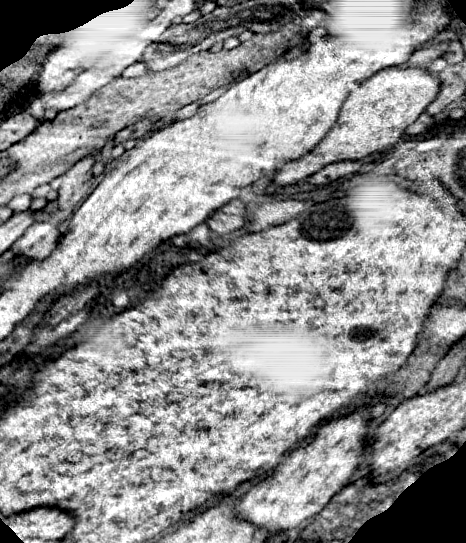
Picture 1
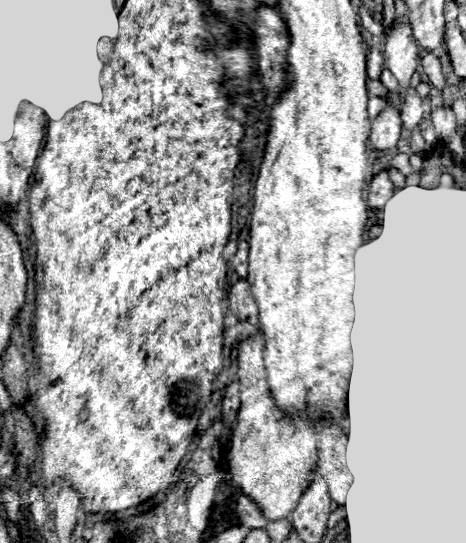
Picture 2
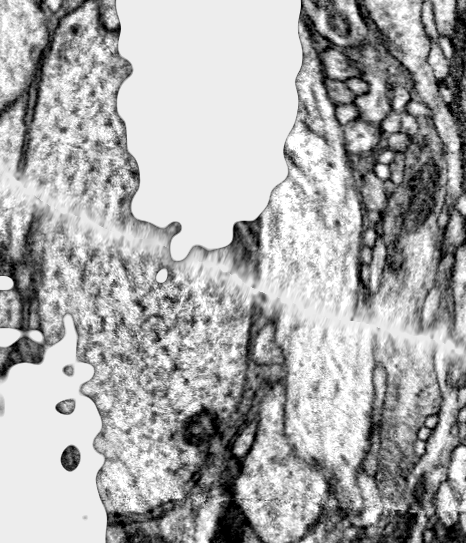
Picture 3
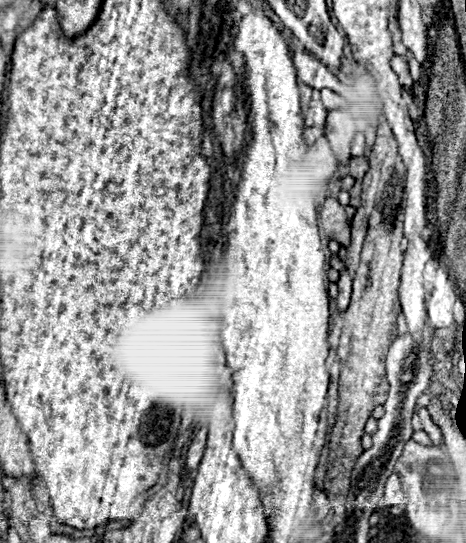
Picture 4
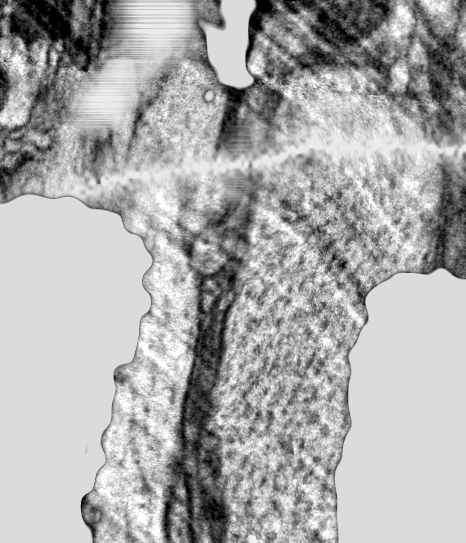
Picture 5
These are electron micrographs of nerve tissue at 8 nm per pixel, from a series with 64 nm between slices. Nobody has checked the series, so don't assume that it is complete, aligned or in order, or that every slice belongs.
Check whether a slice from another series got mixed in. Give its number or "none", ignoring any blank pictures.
none

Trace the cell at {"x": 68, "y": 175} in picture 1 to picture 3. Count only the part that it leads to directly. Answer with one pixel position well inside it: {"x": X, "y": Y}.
{"x": 372, "y": 187}

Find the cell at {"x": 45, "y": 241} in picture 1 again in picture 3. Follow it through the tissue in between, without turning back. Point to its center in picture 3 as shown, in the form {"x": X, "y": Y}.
{"x": 362, "y": 135}

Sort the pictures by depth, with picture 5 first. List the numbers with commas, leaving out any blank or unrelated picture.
5, 2, 3, 4, 1

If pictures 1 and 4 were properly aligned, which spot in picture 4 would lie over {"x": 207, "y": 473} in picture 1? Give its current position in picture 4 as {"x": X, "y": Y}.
{"x": 31, "y": 162}

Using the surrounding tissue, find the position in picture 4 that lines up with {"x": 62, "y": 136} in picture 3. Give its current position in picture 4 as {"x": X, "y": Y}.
{"x": 27, "y": 163}

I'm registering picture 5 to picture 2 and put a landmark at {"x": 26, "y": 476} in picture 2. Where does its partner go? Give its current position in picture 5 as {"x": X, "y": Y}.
{"x": 437, "y": 132}

